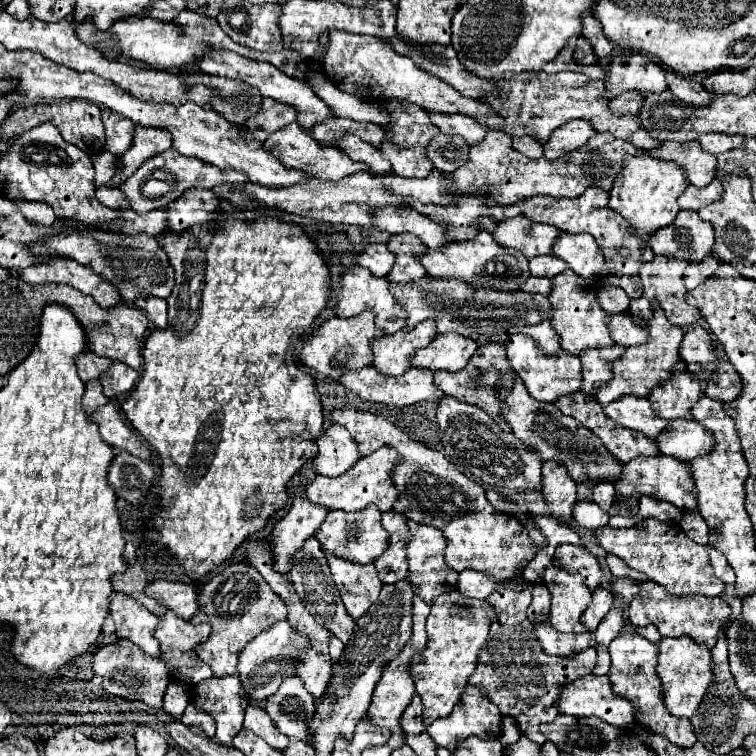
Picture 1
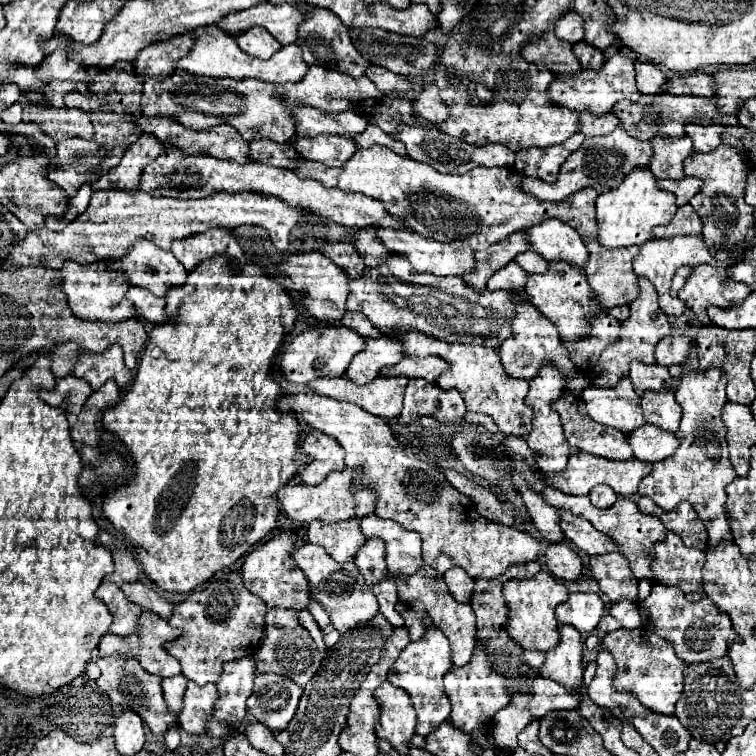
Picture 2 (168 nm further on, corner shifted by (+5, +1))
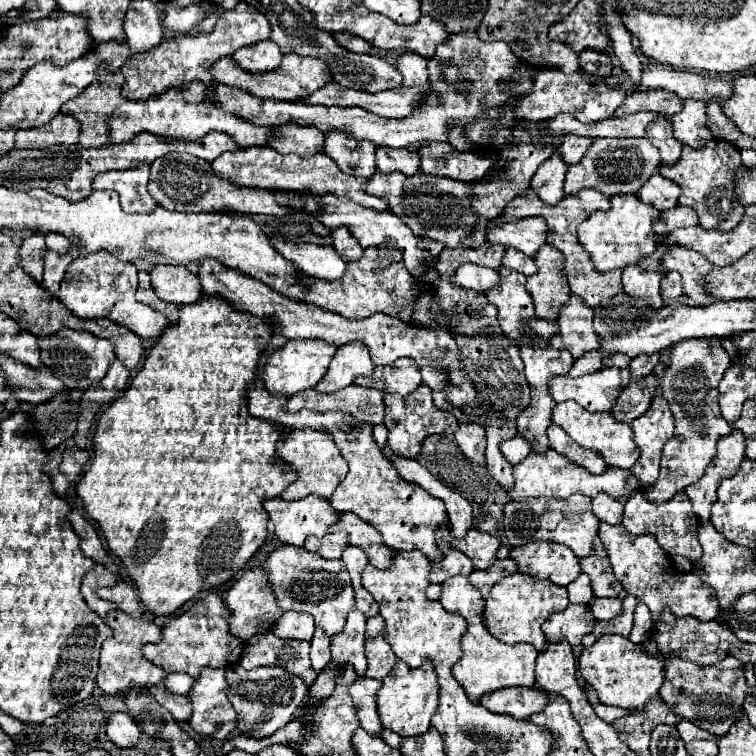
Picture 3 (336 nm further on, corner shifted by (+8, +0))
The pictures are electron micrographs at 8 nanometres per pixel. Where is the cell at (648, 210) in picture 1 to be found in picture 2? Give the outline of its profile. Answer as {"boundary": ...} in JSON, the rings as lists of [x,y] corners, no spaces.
{"boundary":[[[634,167],[618,189],[598,195],[596,199],[596,219],[600,225],[598,241],[610,249],[614,247],[630,247],[644,245],[652,239],[652,227],[666,225],[678,211],[674,203],[674,195],[670,191],[660,191],[656,187],[658,179],[652,175],[648,167]]]}

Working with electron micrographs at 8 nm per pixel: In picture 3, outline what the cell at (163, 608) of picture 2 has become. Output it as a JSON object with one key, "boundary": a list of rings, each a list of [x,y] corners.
{"boundary":[[[117,582],[115,586],[109,586],[109,588],[97,588],[97,596],[101,600],[117,604],[117,608],[121,612],[125,612],[125,614],[129,614],[133,618],[141,618],[143,616],[143,608],[137,602],[133,586],[127,584],[127,582]]]}

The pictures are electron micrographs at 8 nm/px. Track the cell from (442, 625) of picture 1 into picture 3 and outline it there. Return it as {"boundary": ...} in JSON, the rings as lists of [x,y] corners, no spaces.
{"boundary":[[[401,660],[395,662],[393,672],[383,678],[383,686],[377,692],[377,712],[383,728],[397,732],[399,736],[419,736],[421,732],[429,730],[433,712],[437,710],[439,700],[439,682],[433,670],[433,664],[425,660],[419,668],[409,668]]]}

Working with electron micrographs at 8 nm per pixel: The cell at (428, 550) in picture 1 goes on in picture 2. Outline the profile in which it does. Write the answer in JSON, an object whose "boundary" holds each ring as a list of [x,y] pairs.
{"boundary":[[[368,515],[360,519],[362,533],[370,537],[380,537],[386,543],[386,563],[388,569],[396,575],[414,575],[418,567],[424,567],[422,561],[422,539],[400,527],[400,523],[390,519],[380,519],[376,515]]]}

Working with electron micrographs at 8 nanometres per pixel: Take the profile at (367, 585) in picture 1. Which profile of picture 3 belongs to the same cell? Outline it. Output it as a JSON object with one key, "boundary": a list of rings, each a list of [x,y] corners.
{"boundary":[[[279,546],[269,554],[263,568],[273,594],[277,596],[277,606],[281,612],[295,610],[311,614],[315,618],[315,626],[327,636],[339,634],[343,630],[347,612],[355,608],[355,592],[351,588],[351,578],[343,560],[325,560],[315,552],[307,552],[305,548]]]}

